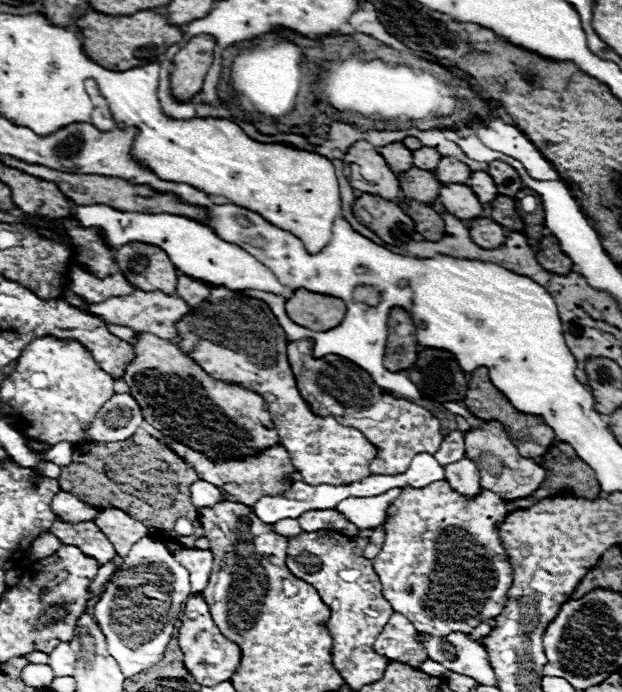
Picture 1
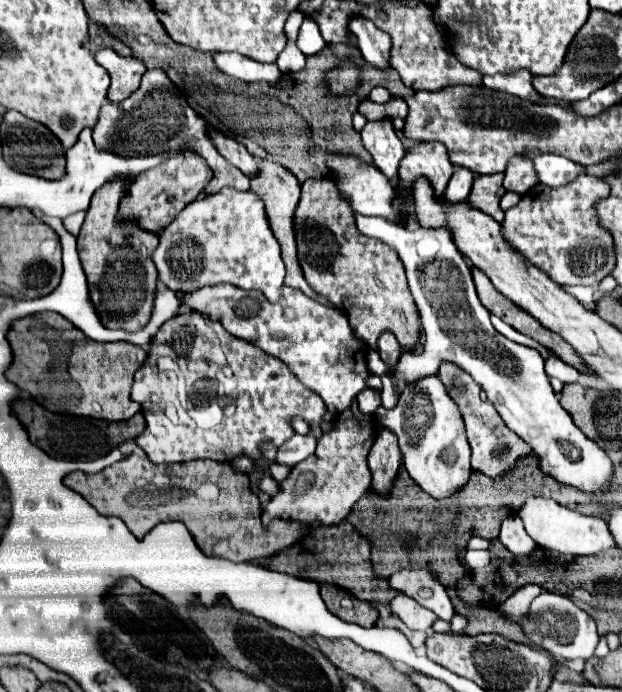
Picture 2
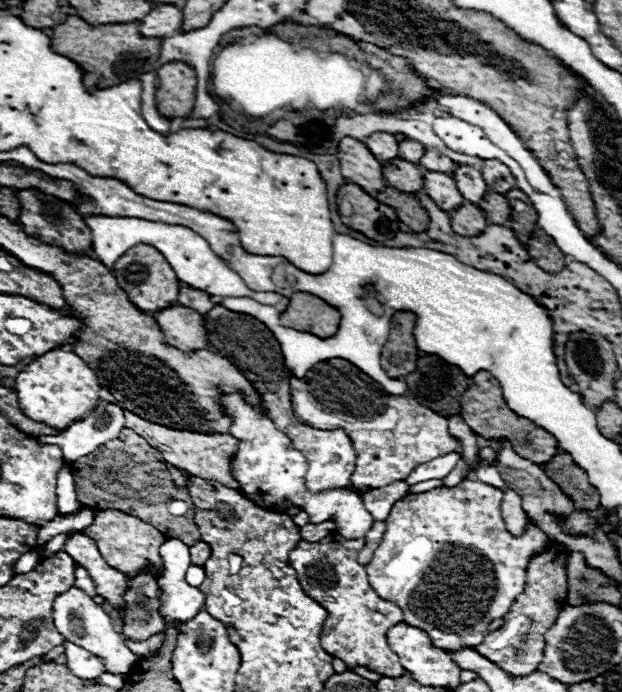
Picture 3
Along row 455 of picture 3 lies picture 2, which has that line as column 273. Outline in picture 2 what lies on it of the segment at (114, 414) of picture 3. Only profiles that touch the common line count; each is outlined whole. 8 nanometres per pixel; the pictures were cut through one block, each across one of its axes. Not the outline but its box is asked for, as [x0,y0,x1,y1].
[214,52,282,86]

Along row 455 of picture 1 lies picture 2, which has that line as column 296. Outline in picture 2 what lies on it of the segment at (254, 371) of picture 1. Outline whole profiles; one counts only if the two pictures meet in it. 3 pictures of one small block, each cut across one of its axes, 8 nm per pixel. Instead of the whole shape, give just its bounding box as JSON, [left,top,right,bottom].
[184,284,372,414]

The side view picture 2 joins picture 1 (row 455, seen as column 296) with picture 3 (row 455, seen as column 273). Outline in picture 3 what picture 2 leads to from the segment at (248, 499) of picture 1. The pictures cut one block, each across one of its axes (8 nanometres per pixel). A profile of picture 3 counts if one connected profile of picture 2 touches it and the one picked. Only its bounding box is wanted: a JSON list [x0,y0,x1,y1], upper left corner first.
[124,410,238,488]

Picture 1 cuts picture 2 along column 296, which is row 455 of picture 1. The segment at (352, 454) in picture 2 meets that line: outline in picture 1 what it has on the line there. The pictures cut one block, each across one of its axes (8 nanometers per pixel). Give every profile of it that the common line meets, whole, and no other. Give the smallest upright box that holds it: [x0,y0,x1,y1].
[464,422,546,500]

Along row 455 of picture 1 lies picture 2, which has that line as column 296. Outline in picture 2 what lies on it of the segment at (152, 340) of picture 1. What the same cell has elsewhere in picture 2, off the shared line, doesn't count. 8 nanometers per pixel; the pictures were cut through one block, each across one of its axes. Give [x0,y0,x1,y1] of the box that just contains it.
[294,178,422,350]

